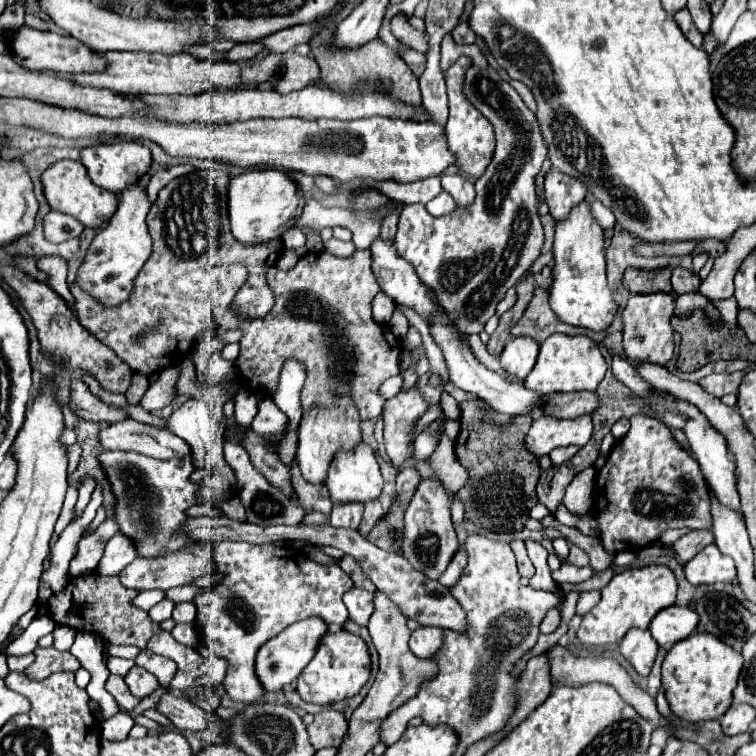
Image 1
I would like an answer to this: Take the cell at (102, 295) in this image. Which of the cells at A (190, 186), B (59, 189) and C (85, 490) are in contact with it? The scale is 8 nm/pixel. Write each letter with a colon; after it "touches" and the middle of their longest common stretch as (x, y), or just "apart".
A: touches (135, 279)
B: touches (113, 213)
C: apart

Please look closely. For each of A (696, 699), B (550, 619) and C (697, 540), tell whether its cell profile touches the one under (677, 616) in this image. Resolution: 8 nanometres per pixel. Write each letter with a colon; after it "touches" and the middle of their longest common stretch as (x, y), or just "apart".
A: touches (681, 640)
B: apart
C: apart

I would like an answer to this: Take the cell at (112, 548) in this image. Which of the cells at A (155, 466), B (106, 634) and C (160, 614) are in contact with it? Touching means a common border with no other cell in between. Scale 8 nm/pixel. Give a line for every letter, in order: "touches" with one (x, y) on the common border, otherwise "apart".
A: touches (132, 539)
B: touches (105, 574)
C: apart

